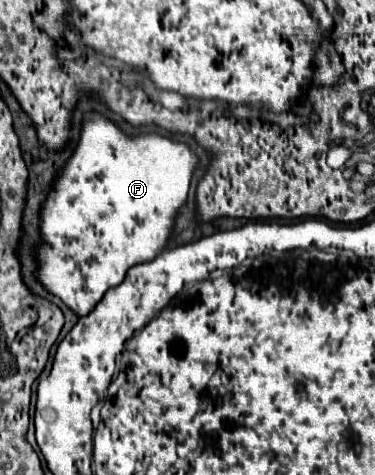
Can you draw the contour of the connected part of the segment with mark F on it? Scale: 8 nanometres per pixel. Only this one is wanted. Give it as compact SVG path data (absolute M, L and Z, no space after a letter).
M89 113L85 117L85 123L83 123L83 129L81 129L81 141L73 153L73 157L67 161L67 165L63 167L63 171L59 173L59 177L55 179L55 187L51 189L47 201L43 203L43 209L41 209L41 233L43 233L43 247L37 251L37 257L39 257L39 281L45 285L45 279L55 279L53 283L53 293L67 305L71 307L79 317L81 315L87 315L91 313L97 303L103 299L103 295L107 293L107 289L119 285L127 273L129 267L137 265L137 263L143 263L143 261L149 261L153 259L157 253L163 251L165 243L167 243L167 237L173 229L173 221L175 221L175 215L179 211L179 207L187 201L187 191L189 191L189 183L191 183L191 173L197 165L197 157L193 155L193 151L185 145L185 143L179 143L179 141L171 141L171 139L165 139L161 135L141 135L141 137L127 137L119 131L119 127L111 121L107 121L103 115L99 113Z

